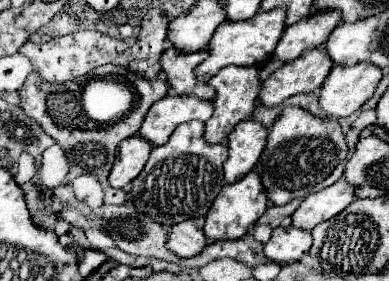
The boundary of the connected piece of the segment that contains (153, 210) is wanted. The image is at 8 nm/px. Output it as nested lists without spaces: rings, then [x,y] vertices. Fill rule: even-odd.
[[[190,121],[182,123],[170,137],[166,145],[154,147],[150,159],[142,173],[126,187],[128,199],[146,217],[172,227],[174,223],[204,217],[222,189],[224,173],[222,165],[228,159],[228,147],[222,143],[210,145],[204,141],[204,123]]]

